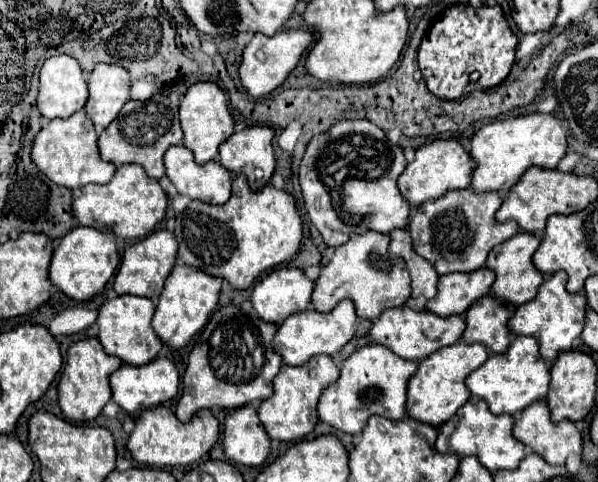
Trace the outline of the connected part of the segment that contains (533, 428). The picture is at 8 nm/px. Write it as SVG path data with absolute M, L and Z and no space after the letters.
M536 401L530 407L526 407L514 421L514 439L528 445L534 453L538 453L548 465L564 465L566 457L570 453L582 451L582 435L570 421L552 423L550 421L550 409L544 401Z

